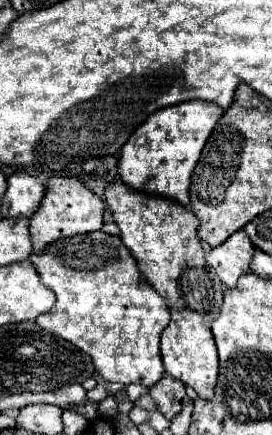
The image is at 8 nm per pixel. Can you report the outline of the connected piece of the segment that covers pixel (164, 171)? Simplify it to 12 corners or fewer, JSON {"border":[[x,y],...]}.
{"border":[[155,111],[121,149],[133,191],[189,205],[201,149],[223,115]]}

